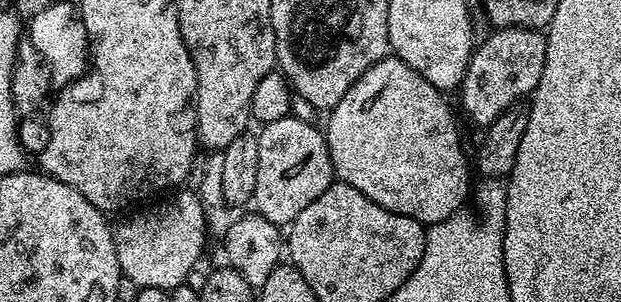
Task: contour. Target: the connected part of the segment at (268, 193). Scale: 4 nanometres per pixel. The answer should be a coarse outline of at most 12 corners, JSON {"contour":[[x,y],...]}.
{"contour":[[293,117],[256,136],[257,214],[289,225],[336,176],[326,136]]}

